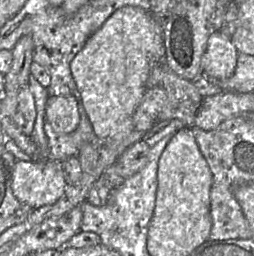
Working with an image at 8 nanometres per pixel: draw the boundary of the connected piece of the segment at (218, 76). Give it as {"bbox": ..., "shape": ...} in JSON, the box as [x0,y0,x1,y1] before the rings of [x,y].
{"bbox":[202,32,238,81],"shape":[[[219,32],[213,33],[202,57],[203,76],[214,81],[227,79],[235,70],[238,55],[231,38]]]}

